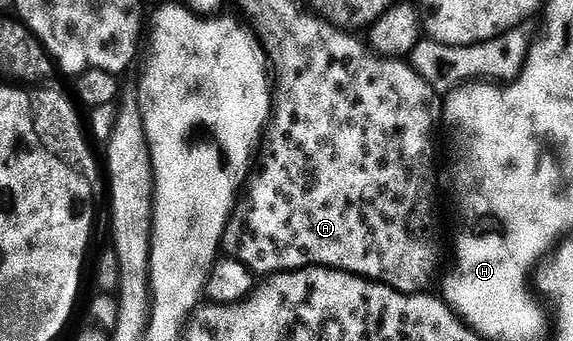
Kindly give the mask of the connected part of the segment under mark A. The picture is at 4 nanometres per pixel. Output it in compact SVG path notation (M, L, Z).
M316 16L315 33L295 33L295 37L287 37L287 41L279 45L279 49L283 49L283 65L274 70L283 69L283 85L287 85L287 89L283 89L283 109L273 109L267 123L263 145L265 149L261 151L263 170L254 174L255 182L254 177L250 182L247 226L239 241L238 260L256 275L276 275L312 267L340 269L343 273L354 273L356 277L378 281L398 293L422 294L430 290L427 288L434 283L439 273L439 264L443 261L443 229L439 226L439 161L435 158L437 93L411 63L403 59L381 57L366 40L358 41L351 34L354 32L344 31L327 19L319 25L323 19L322 16Z

